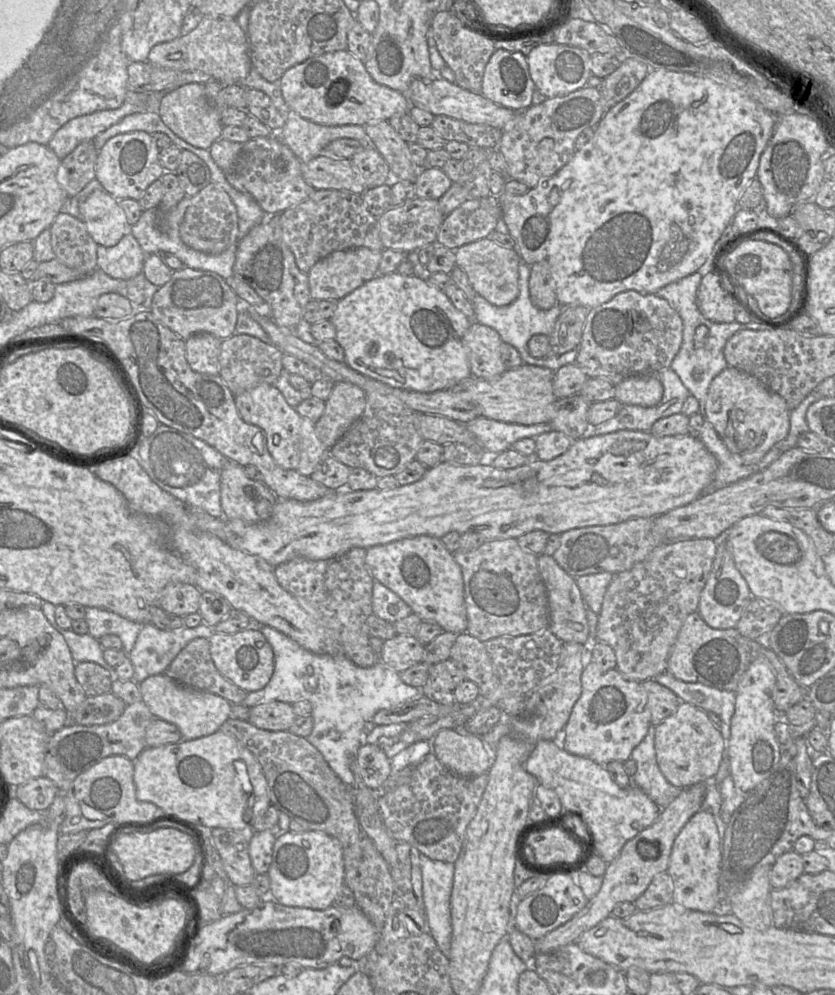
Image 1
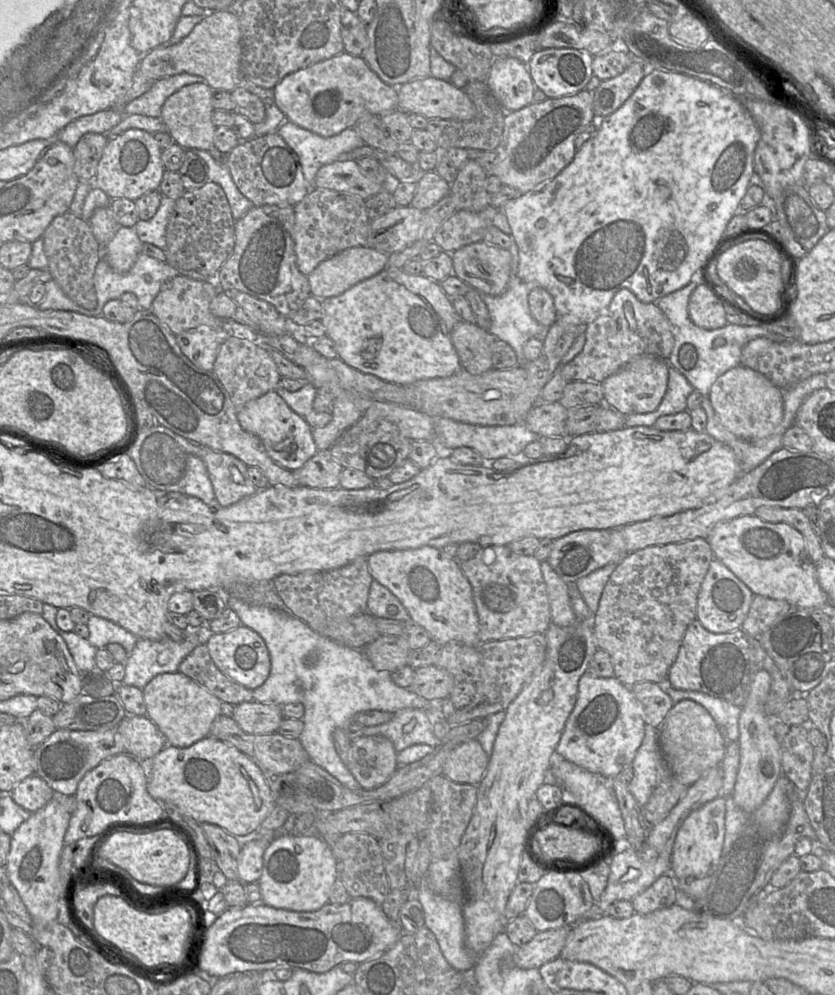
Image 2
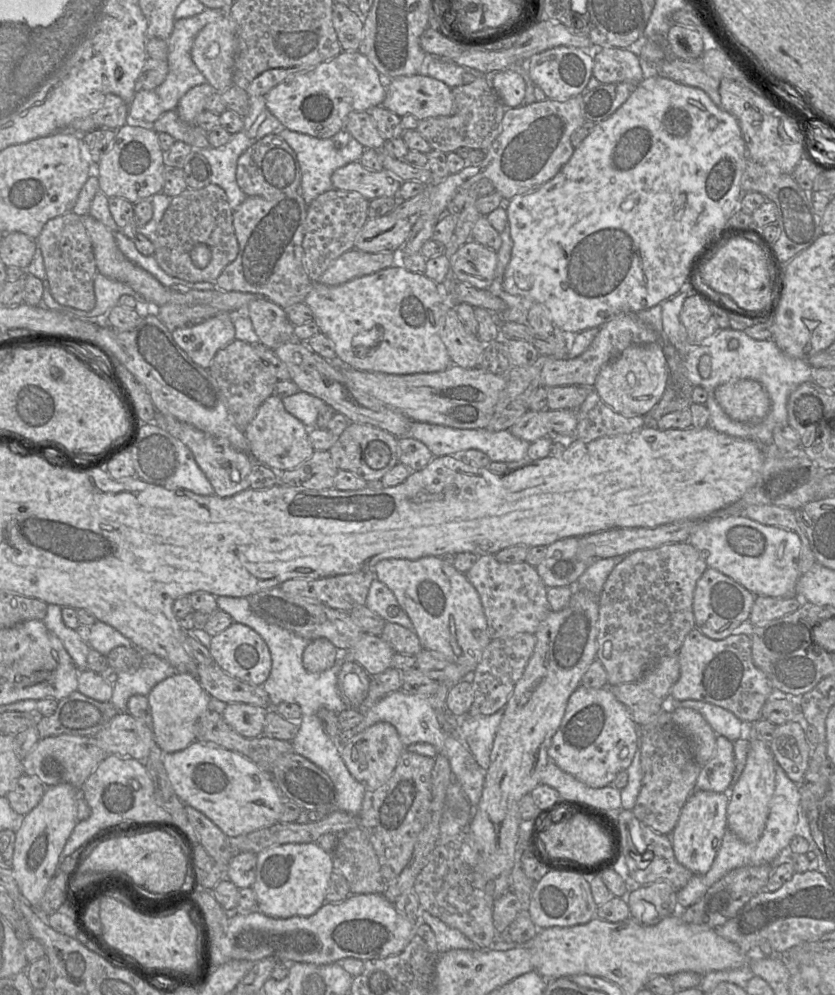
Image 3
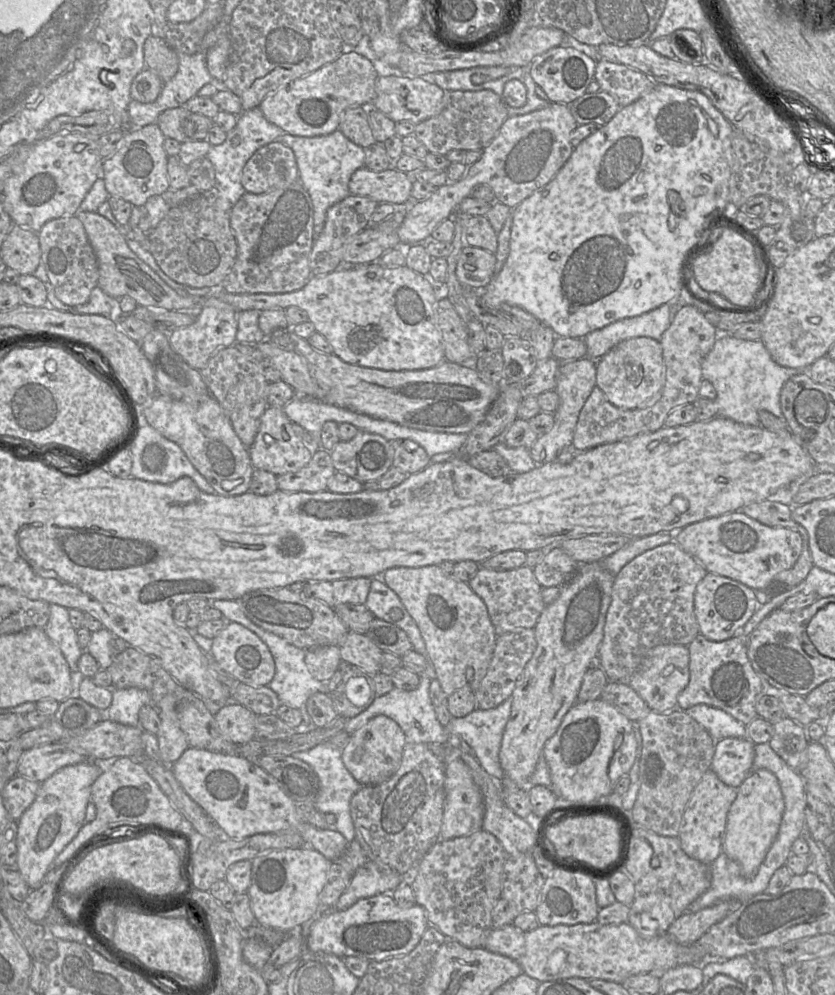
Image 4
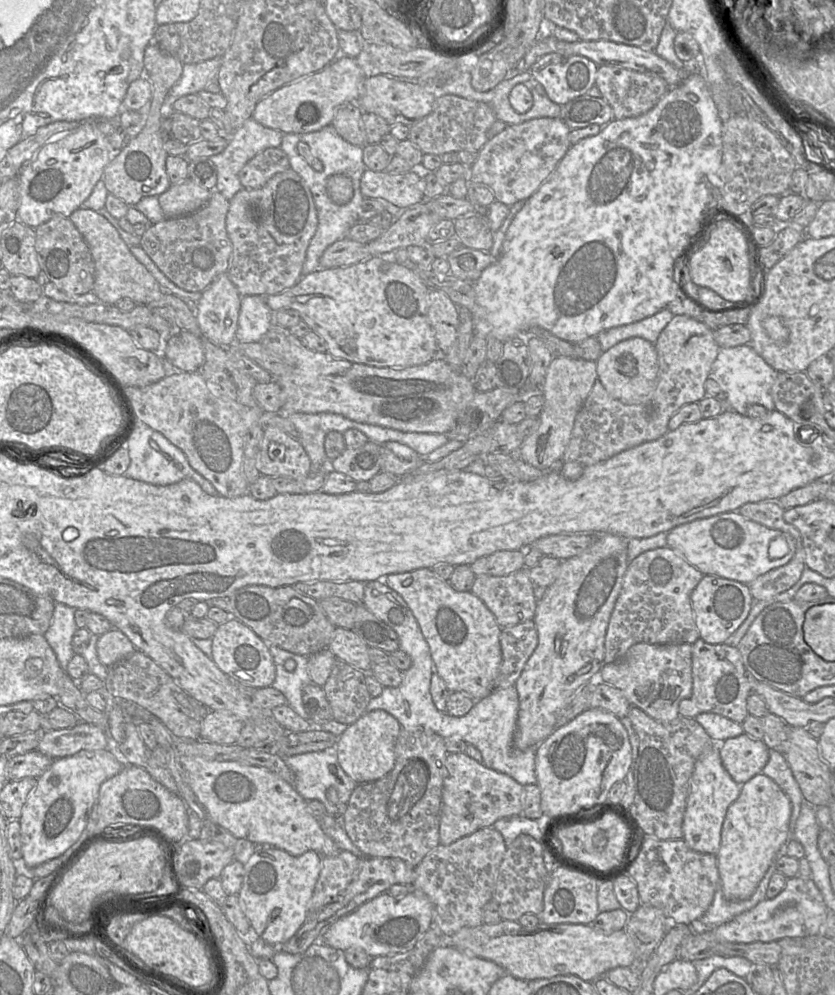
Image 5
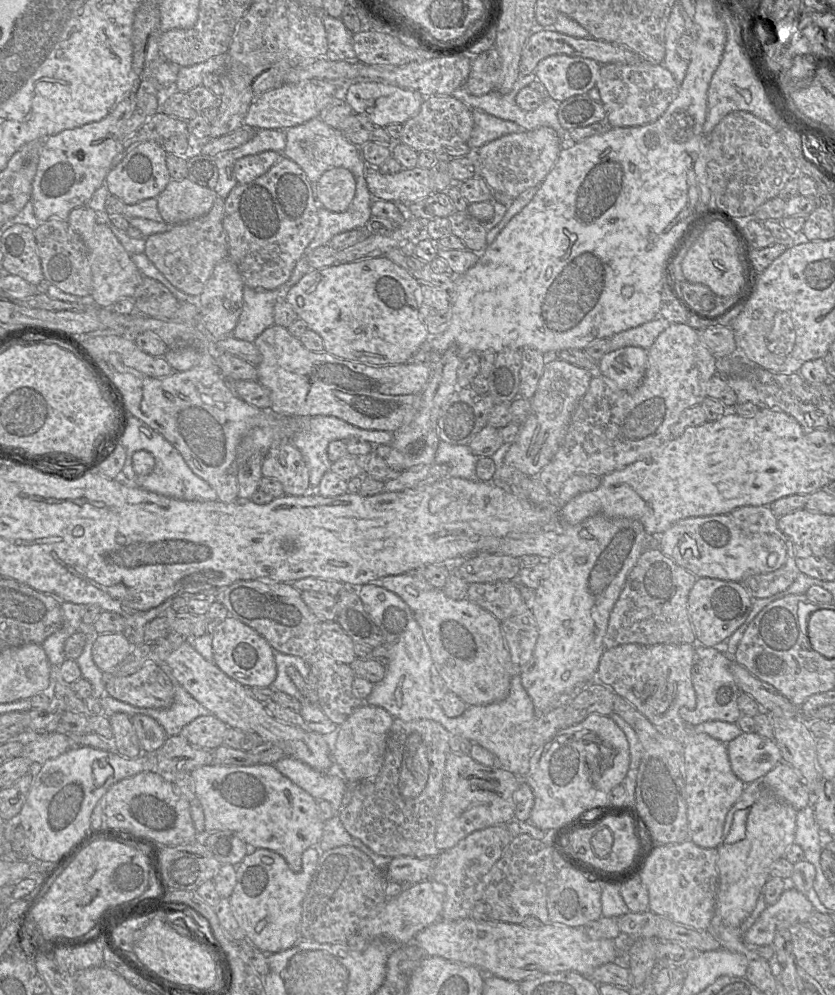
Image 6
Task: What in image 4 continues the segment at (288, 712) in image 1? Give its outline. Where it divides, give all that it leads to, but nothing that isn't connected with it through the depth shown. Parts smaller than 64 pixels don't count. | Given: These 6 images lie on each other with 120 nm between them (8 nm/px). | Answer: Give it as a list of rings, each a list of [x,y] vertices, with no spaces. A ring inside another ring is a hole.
[[[233,701],[225,704],[214,715],[219,732],[237,745],[255,738],[256,716],[249,708]]]

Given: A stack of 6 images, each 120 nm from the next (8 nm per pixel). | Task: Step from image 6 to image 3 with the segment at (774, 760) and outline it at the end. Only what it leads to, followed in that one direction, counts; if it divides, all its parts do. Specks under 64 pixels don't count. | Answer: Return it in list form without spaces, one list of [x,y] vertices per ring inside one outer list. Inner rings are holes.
[[[717,735],[716,750],[707,764],[701,767],[696,790],[723,793],[730,786],[735,769],[733,742]]]

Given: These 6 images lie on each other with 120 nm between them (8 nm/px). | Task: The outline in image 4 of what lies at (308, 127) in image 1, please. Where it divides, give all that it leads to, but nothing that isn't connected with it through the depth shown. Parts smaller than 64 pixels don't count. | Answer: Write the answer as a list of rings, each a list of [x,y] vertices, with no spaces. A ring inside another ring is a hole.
[[[339,129],[327,135],[313,137],[284,133],[277,140],[294,152],[299,170],[299,181],[309,193],[313,204],[315,240],[323,230],[327,210],[350,195],[348,185],[351,176],[359,168],[365,167],[364,149],[350,141]]]

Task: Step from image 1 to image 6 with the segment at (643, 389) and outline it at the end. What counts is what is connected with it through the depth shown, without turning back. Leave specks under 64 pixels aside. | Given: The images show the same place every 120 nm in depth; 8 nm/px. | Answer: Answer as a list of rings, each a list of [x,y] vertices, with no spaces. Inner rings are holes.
[[[625,346],[604,354],[597,373],[618,389],[633,392],[642,382],[647,368],[647,350],[638,346]]]

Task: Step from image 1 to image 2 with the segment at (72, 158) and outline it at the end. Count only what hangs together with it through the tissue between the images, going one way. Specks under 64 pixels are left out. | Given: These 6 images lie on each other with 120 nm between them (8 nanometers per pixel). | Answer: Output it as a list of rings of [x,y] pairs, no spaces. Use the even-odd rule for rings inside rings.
[[[86,133],[73,148],[74,171],[80,181],[94,181],[98,163],[109,141],[106,134]]]

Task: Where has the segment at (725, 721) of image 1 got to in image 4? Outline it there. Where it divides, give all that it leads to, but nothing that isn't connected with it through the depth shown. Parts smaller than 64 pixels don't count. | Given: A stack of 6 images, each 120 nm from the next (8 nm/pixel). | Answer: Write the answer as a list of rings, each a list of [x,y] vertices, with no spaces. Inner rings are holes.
[[[698,704],[686,709],[685,712],[704,727],[715,741],[747,737],[746,725],[722,709]]]

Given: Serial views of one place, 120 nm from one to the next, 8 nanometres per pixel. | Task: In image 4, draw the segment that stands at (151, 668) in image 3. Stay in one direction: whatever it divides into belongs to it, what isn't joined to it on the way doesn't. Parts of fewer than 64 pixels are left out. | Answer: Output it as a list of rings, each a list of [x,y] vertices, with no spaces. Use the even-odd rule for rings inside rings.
[[[124,688],[112,690],[112,702],[105,717],[111,721],[129,726],[139,726],[139,710],[142,706],[151,704],[148,691],[139,688]]]

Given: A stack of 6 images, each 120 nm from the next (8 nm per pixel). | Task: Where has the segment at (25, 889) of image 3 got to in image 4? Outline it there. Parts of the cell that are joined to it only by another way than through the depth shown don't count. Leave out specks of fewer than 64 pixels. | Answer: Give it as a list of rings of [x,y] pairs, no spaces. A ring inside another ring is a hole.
[[[100,762],[67,765],[40,783],[34,802],[17,820],[17,869],[30,889],[38,887],[52,861],[77,835],[85,824],[86,807],[91,800],[91,787],[104,771]]]

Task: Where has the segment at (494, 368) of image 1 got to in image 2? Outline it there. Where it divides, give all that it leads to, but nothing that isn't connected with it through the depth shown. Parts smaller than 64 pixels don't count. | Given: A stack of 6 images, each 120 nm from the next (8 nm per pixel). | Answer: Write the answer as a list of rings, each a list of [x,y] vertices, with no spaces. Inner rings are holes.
[[[461,319],[455,324],[451,339],[462,369],[472,375],[493,369],[492,346],[496,338],[490,331]]]

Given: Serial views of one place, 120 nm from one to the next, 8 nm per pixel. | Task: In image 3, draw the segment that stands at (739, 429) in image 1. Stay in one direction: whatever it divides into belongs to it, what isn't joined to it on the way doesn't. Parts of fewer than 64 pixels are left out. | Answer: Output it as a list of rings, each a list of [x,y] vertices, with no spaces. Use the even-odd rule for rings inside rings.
[[[752,379],[719,385],[714,396],[722,410],[741,423],[760,423],[769,413],[771,400],[765,387]]]

